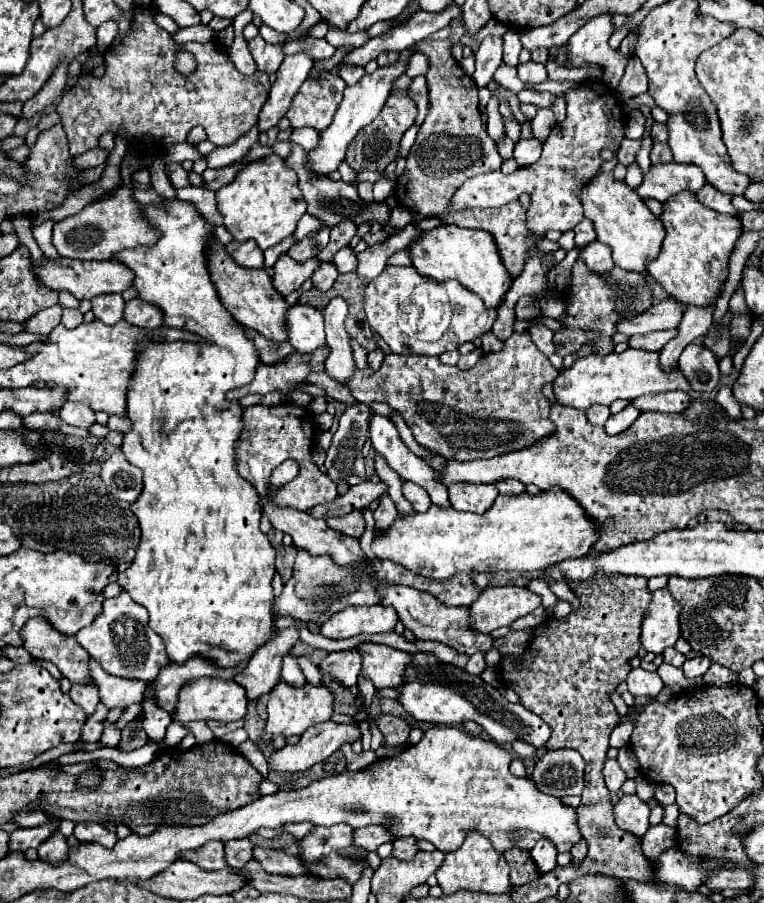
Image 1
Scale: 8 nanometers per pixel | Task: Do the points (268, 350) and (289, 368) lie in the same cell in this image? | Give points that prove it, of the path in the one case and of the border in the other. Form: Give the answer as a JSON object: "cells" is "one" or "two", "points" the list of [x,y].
{"cells":"two","points":[[261,362],[263,364],[280,363],[281,360],[284,360],[287,356],[293,355],[293,352],[295,352]]}

